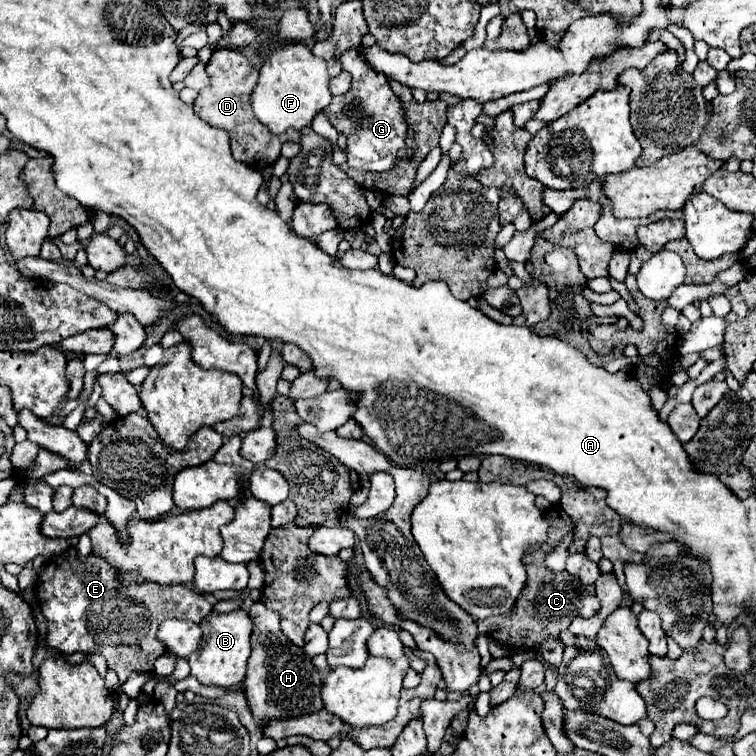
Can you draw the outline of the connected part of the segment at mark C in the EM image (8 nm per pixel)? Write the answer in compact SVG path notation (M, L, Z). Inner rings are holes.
M530 567L528 569L528 581L524 591L520 593L512 613L508 615L498 615L498 617L490 617L486 621L478 621L478 633L486 633L488 637L500 641L502 645L510 645L514 649L534 649L544 637L548 635L560 635L562 631L568 629L570 621L574 617L594 617L600 609L600 603L596 599L594 589L584 589L584 585L580 585L576 581L576 577L572 577L570 573L554 573L548 571L546 567Z

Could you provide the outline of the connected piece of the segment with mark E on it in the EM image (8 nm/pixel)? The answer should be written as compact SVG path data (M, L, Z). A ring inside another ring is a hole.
M68 547L64 553L52 557L44 571L38 577L34 587L38 605L42 615L48 621L48 645L62 655L72 653L98 653L106 657L110 669L118 673L118 679L124 683L130 673L152 673L154 661L166 653L164 645L156 641L156 631L162 621L166 619L188 619L200 621L204 615L212 611L212 605L200 595L188 589L186 585L158 585L154 581L144 581L140 585L122 585L118 579L118 569L112 567L108 561L96 555L88 555L86 559L78 557L76 547Z

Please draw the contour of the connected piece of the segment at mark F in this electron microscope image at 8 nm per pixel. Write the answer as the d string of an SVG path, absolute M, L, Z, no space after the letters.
M286 43L272 49L260 67L258 85L254 87L250 101L254 115L272 133L280 135L288 127L304 129L312 123L314 115L320 113L332 99L328 91L330 75L326 71L326 61L316 57L304 43Z

